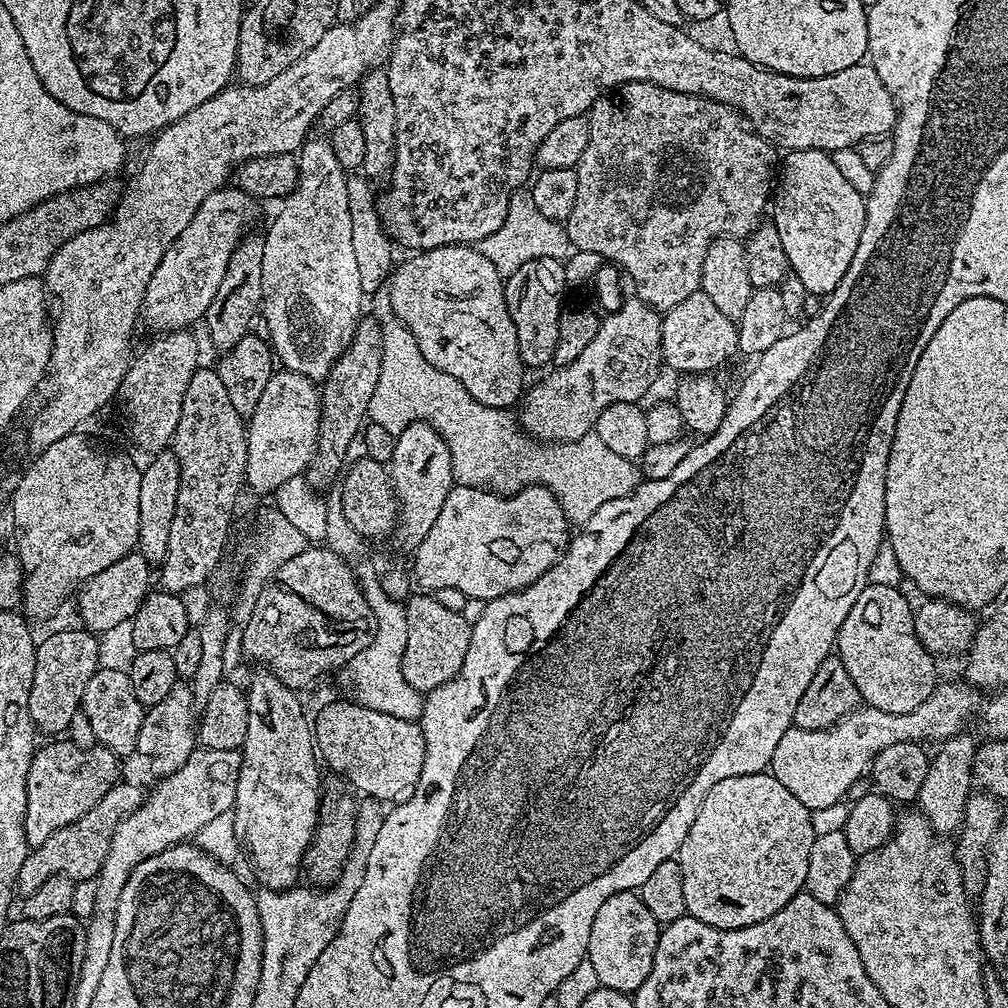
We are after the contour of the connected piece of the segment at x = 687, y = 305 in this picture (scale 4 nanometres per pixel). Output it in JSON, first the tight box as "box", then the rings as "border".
{"box":[662,291,739,374],"border":[[[702,291],[695,292],[686,302],[667,309],[662,316],[663,363],[679,374],[712,374],[732,355],[736,356],[739,346],[737,321],[726,318],[710,298]]]}

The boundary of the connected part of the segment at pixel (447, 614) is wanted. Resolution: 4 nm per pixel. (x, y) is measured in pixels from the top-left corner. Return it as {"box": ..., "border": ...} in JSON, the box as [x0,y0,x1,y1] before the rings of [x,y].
{"box":[402,595,472,694],"border":[[[420,595],[424,596],[412,596],[406,600],[404,613],[408,629],[406,650],[402,654],[402,674],[416,692],[427,694],[453,680],[462,670],[462,662],[466,662],[466,650],[470,650],[472,624],[464,612],[455,612],[442,606],[435,595]]]}

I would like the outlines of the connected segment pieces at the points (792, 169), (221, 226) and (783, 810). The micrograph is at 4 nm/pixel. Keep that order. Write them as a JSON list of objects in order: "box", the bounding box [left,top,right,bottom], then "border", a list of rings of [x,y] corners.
[{"box":[770,150,866,298],"border":[[[794,150],[785,157],[770,204],[770,220],[782,238],[789,269],[801,280],[809,297],[824,298],[842,282],[842,274],[858,250],[862,226],[866,226],[866,196],[850,186],[827,152]]]},{"box":[142,186,257,334],"border":[[[225,186],[210,194],[198,206],[198,214],[190,218],[190,226],[182,230],[178,237],[162,254],[154,278],[146,286],[142,324],[152,334],[179,332],[191,329],[192,323],[203,321],[214,294],[218,294],[218,285],[226,266],[230,266],[230,254],[245,239],[248,227],[256,216],[257,201],[248,193],[235,186]]]},{"box":[678,771,816,928],"border":[[[767,771],[722,778],[722,782],[710,786],[710,794],[706,794],[706,798],[694,818],[694,826],[690,826],[678,853],[682,866],[682,894],[686,894],[687,915],[698,918],[715,928],[745,928],[778,914],[778,910],[782,910],[782,906],[789,904],[802,891],[806,882],[806,866],[810,866],[810,846],[814,846],[816,838],[811,811],[806,806],[802,806],[802,802],[798,802],[798,798],[794,798],[794,794],[790,794],[790,790],[786,790],[786,786],[782,786],[782,782],[778,782],[778,778],[774,778]]]}]

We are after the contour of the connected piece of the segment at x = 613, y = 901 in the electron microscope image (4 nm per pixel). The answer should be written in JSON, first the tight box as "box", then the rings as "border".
{"box":[586,891,662,994],"border":[[[635,891],[619,892],[606,898],[598,914],[594,914],[594,926],[590,926],[590,942],[586,957],[594,966],[595,973],[598,974],[600,987],[635,994],[642,986],[642,982],[646,982],[650,974],[650,966],[654,966],[654,954],[661,927],[662,925],[654,918],[654,914],[646,910],[646,902],[642,902],[642,898]]]}

